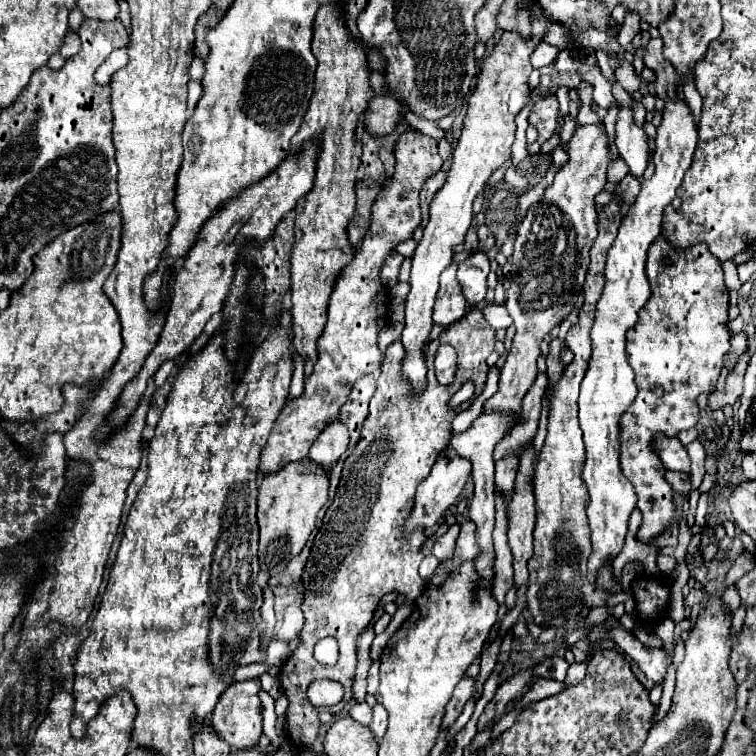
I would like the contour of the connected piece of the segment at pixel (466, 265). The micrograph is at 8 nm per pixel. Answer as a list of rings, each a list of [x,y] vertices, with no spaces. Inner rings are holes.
[[[480,251],[472,253],[466,261],[458,263],[458,281],[464,289],[468,305],[478,305],[488,287],[486,287],[486,275],[490,273],[490,263],[488,257]]]

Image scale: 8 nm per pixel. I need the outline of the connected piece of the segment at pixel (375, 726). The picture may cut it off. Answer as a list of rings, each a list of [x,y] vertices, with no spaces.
[[[376,703],[376,705],[372,707],[372,711],[374,711],[374,717],[372,717],[370,729],[374,731],[376,741],[380,743],[382,735],[384,735],[384,731],[386,731],[386,725],[388,725],[388,713],[386,713],[386,709],[384,709],[380,703]]]

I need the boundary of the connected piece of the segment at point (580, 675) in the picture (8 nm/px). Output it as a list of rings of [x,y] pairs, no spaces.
[[[587,653],[587,659],[583,663],[574,663],[570,669],[568,669],[568,675],[566,675],[566,679],[564,679],[564,685],[566,687],[570,687],[570,685],[576,685],[576,683],[580,683],[582,679],[584,679],[584,675],[586,675],[586,667],[588,667],[588,661],[591,659],[591,654]]]

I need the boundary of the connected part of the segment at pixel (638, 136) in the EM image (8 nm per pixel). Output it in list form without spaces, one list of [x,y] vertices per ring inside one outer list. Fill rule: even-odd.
[[[622,107],[616,121],[616,145],[620,159],[628,165],[634,177],[642,177],[648,165],[648,135],[642,127],[636,127],[632,111]]]

